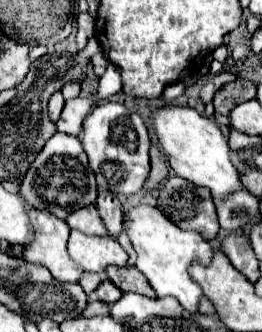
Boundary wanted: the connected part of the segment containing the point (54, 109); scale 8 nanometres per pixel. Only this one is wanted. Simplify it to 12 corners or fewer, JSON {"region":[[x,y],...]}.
{"region":[[58,91],[48,103],[52,123],[58,121],[64,97]]}

